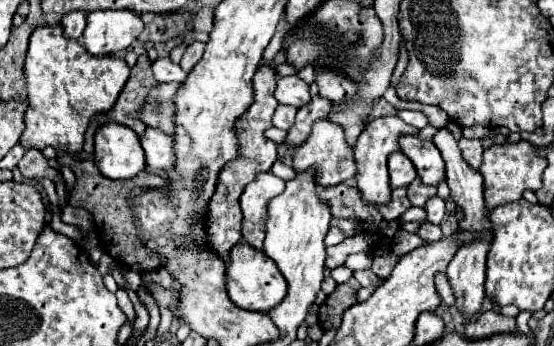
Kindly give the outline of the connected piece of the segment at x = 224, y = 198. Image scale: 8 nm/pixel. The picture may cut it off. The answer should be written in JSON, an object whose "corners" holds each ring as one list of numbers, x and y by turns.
{"corners":[[263,63,259,67,259,71,255,73,255,79,253,79,253,85,255,85,255,101,253,105,247,109,245,115,241,115,237,119,237,125,235,125,235,131,237,131,237,139,241,143,239,147,239,155,229,161,221,173,219,173,219,181,217,181,217,191,209,203,209,217,207,217,207,229,209,229,209,241,211,241,211,247,215,249,215,253,219,257,223,257,225,261,229,261,229,251,233,245,239,243,241,239,241,219,243,219,243,213,239,209,239,197,241,197,241,191,245,189,245,185,249,181,255,179,255,175,259,173,265,173,271,169,271,165,277,161,277,145,267,139,263,133,267,127,271,127,271,117,277,109,277,99,273,97,273,89,275,89,275,81,277,81,277,71,275,71,275,65,269,65,269,63]]}

